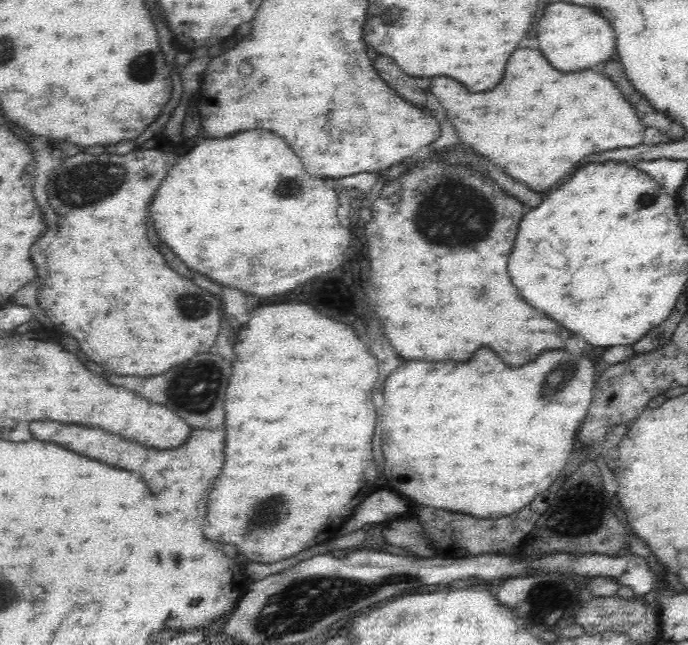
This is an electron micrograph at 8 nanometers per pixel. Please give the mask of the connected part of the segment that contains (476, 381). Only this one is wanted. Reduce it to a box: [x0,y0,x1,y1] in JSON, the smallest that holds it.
[376,346,596,518]

